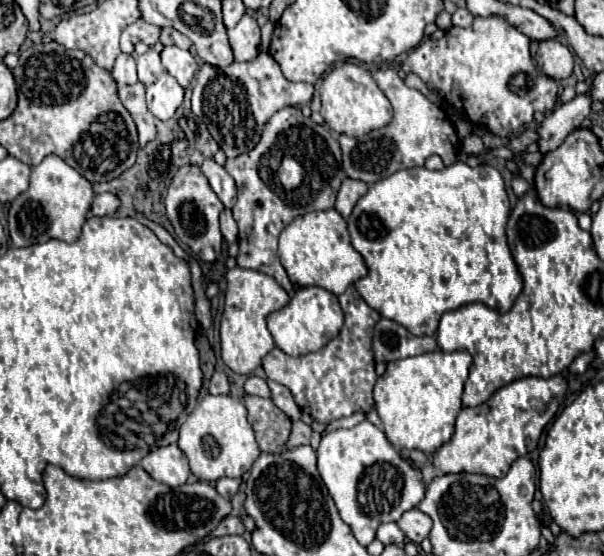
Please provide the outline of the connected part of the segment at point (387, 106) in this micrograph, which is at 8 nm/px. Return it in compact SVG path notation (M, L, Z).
M344 62L340 68L332 68L320 86L320 98L322 108L320 114L326 120L326 126L332 128L338 134L346 136L364 136L376 128L382 128L392 118L392 104L386 98L386 94L378 88L372 74L354 62Z

